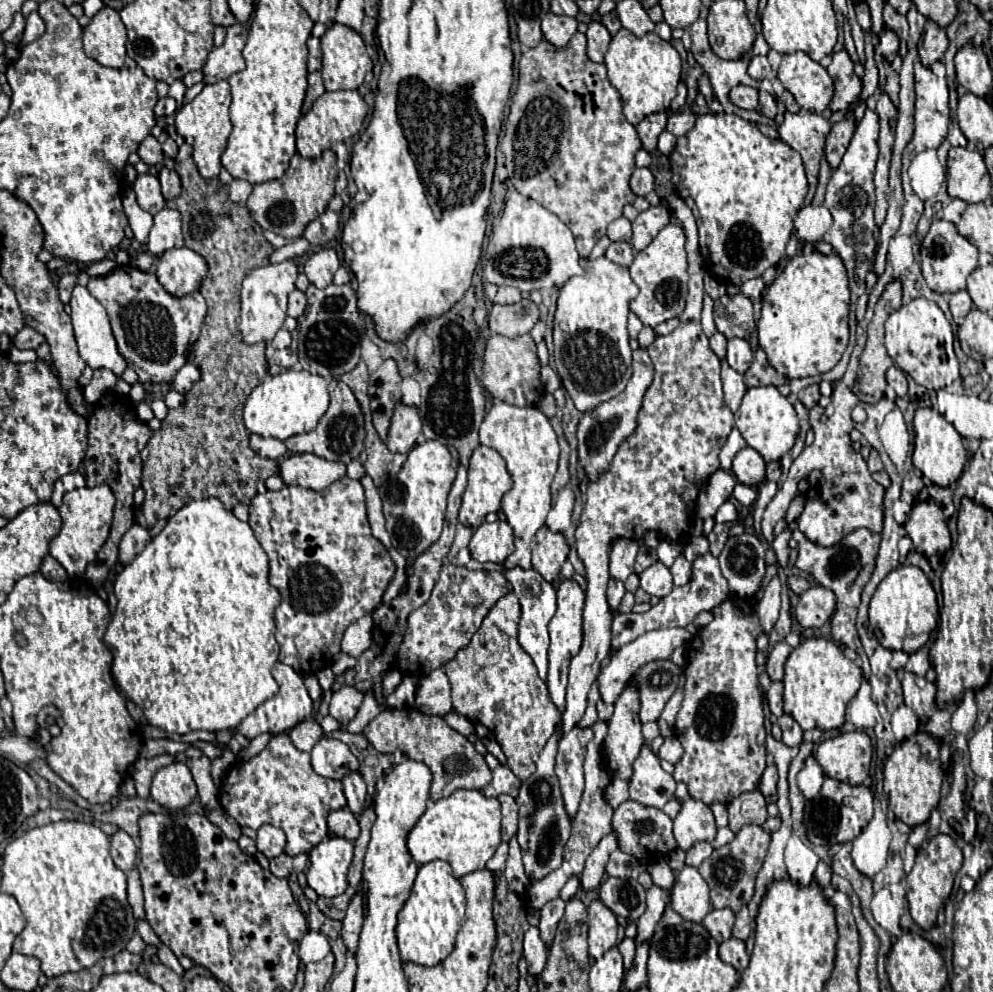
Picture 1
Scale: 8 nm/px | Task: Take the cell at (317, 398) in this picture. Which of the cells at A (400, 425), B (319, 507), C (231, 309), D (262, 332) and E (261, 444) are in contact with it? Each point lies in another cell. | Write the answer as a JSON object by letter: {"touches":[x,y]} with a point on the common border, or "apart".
{"A":"apart","B":"apart","C":{"touches":[244,405]},"D":"apart","E":{"touches":[267,437]}}

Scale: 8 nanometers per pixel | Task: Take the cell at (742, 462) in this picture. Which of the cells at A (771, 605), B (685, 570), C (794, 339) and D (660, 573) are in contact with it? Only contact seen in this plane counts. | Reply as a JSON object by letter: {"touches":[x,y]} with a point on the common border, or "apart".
{"A":"apart","B":"apart","C":"apart","D":"apart"}

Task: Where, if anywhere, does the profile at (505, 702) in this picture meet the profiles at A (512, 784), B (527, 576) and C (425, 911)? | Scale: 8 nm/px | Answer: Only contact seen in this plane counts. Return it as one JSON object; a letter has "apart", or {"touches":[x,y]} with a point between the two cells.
{"A":{"touches":[513,772]},"B":{"touches":[519,642]},"C":"apart"}

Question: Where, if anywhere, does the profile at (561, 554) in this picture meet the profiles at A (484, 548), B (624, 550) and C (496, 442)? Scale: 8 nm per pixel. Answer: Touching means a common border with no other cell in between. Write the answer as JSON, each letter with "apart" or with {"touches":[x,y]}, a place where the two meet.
{"A":"apart","B":"apart","C":{"touches":[532,544]}}

